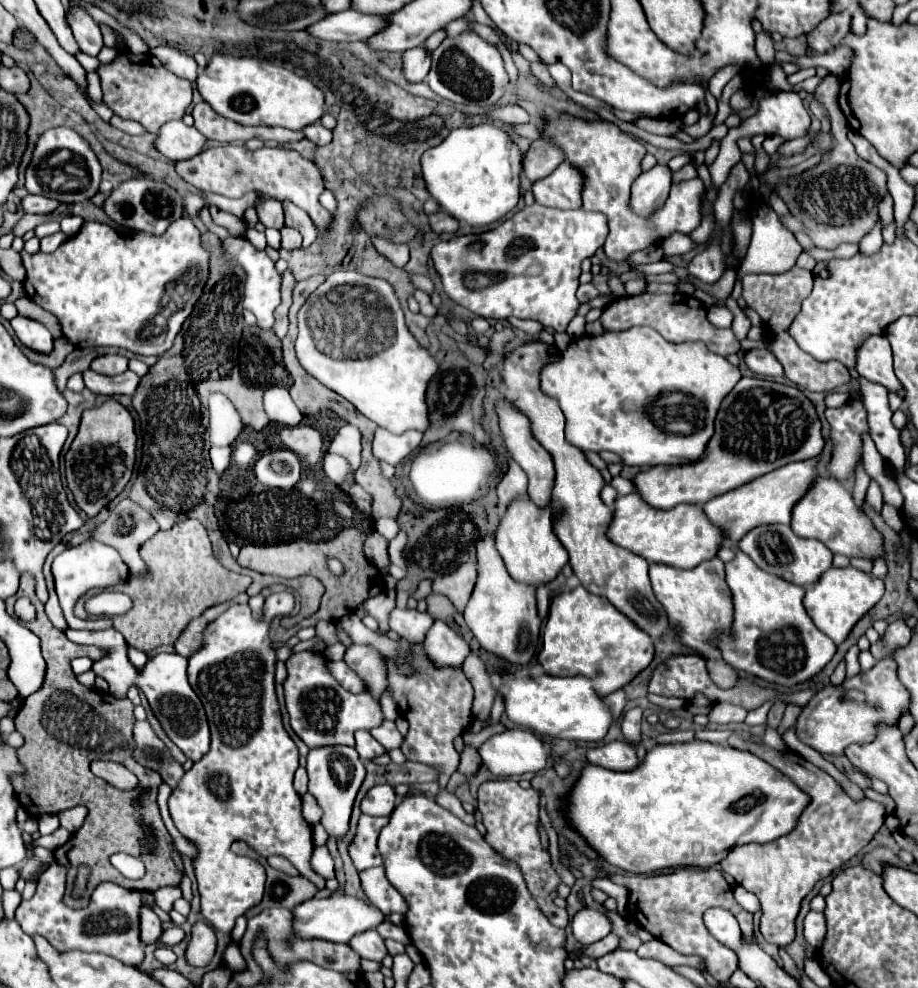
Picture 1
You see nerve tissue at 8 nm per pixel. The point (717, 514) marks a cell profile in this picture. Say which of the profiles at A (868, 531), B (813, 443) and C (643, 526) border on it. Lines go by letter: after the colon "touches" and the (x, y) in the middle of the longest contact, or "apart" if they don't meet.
A: touches (802, 499)
B: touches (757, 477)
C: touches (714, 523)

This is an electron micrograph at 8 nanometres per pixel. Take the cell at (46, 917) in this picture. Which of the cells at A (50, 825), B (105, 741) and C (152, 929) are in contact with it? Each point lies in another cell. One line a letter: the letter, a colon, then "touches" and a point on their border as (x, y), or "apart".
A: apart
B: touches (93, 889)
C: touches (139, 927)

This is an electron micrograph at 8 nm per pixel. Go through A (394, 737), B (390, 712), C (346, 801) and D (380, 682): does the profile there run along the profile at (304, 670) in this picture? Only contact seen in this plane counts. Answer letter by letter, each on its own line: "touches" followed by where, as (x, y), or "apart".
A: touches (377, 725)
B: touches (381, 709)
C: touches (333, 744)
D: touches (373, 695)

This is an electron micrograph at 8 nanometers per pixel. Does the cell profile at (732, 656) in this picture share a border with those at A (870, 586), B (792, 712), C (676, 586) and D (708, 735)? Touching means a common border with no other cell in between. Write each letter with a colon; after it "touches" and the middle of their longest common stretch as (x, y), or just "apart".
A: touches (813, 622)
B: apart
C: touches (731, 595)
D: apart

